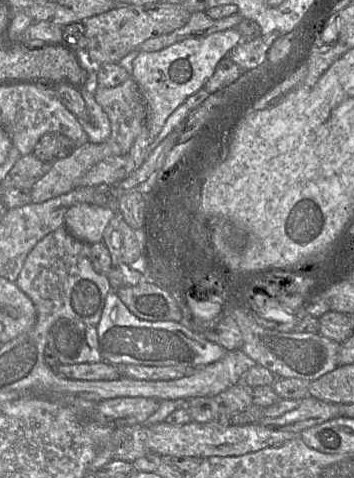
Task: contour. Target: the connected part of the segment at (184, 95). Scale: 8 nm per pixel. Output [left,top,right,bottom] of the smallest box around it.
[128,28,242,167]

